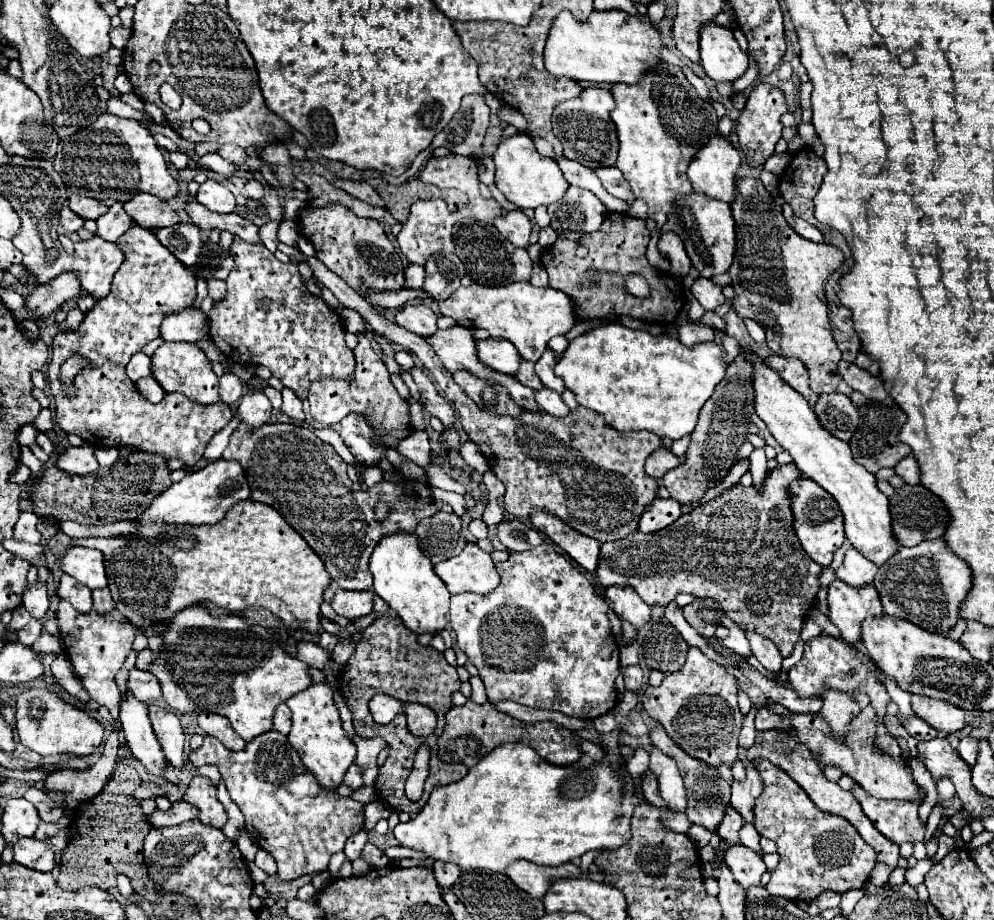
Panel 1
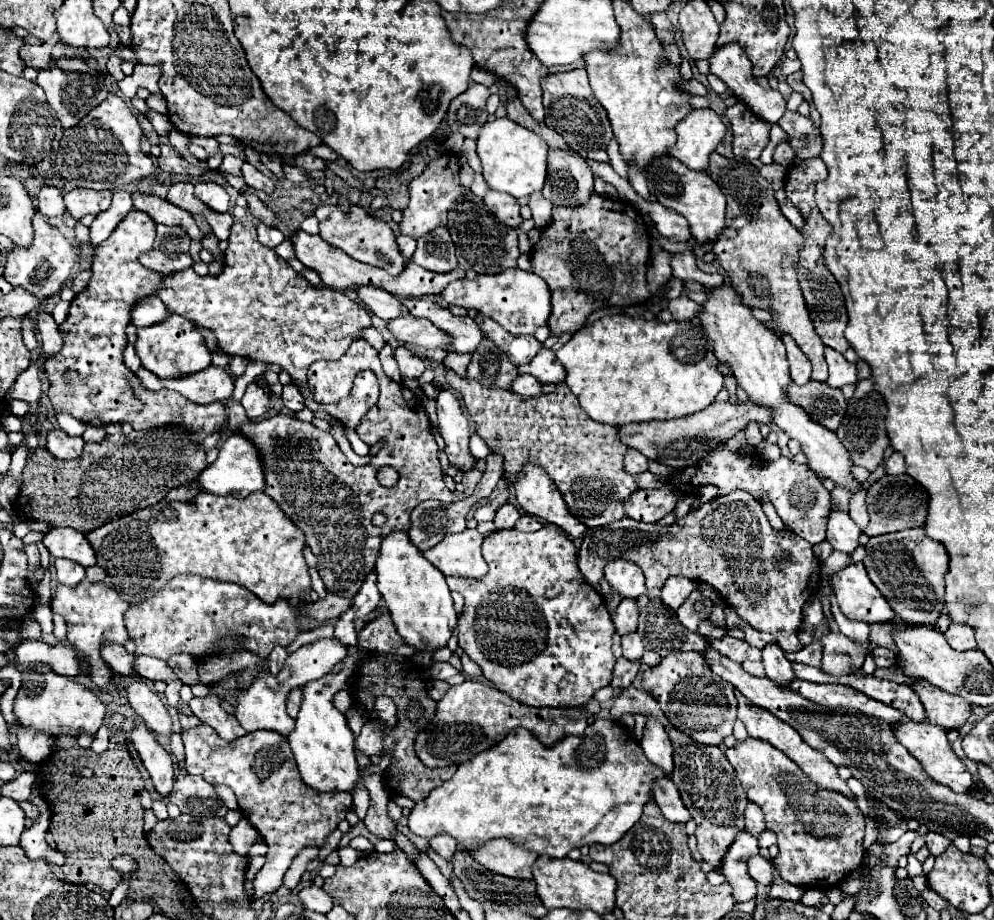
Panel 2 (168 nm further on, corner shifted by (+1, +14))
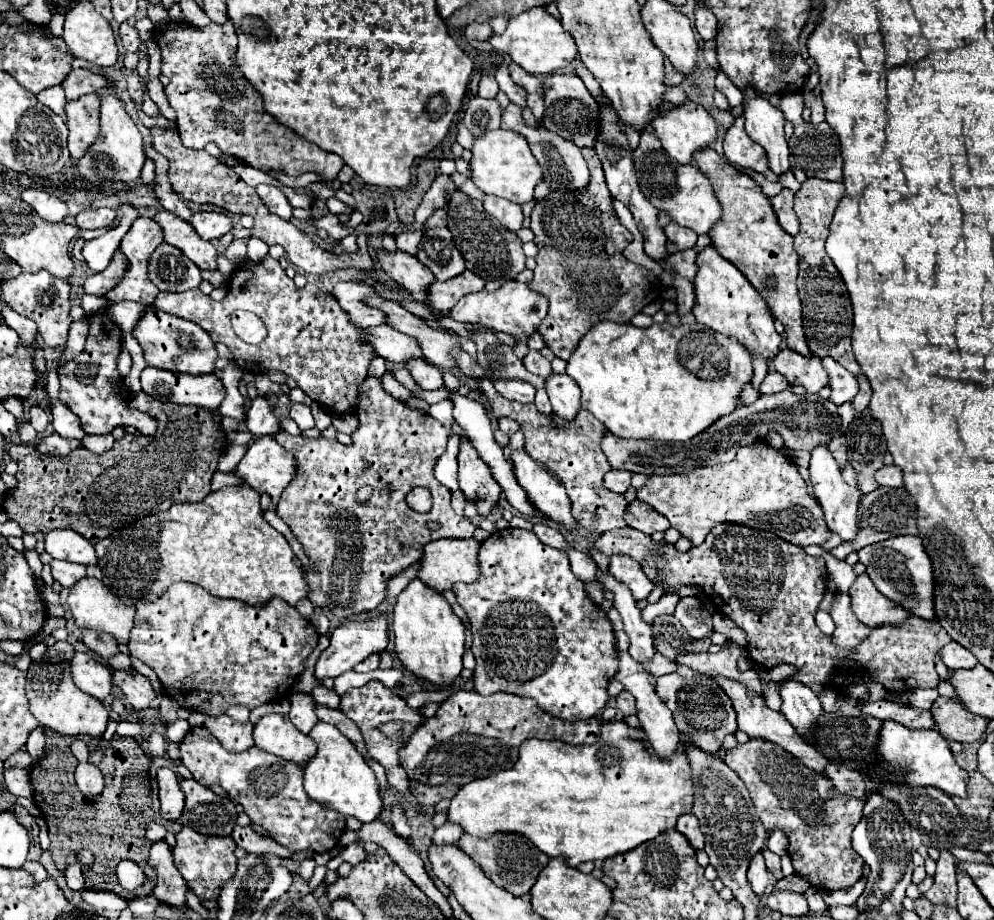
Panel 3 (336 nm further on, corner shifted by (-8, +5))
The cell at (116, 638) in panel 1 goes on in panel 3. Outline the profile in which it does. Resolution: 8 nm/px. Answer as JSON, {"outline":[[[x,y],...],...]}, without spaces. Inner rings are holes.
{"outline":[[[82,578],[78,580],[68,594],[68,606],[70,612],[76,620],[76,626],[80,630],[96,630],[96,632],[106,632],[112,634],[118,642],[128,644],[130,640],[130,630],[132,630],[132,622],[134,622],[134,606],[126,606],[120,602],[120,598],[116,594],[112,594],[100,580],[96,578]]]}

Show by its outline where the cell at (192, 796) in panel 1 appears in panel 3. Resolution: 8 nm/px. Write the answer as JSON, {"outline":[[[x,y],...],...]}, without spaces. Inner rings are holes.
{"outline":[[[182,780],[186,806],[180,816],[182,826],[190,826],[206,836],[230,836],[236,826],[236,808],[228,798],[216,796],[196,780]]]}

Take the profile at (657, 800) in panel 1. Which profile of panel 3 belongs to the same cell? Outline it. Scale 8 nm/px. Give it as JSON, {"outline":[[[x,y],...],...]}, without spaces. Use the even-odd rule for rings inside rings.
{"outline":[[[682,814],[676,822],[676,830],[682,832],[694,848],[704,848],[704,836],[698,828],[698,818],[694,814]]]}

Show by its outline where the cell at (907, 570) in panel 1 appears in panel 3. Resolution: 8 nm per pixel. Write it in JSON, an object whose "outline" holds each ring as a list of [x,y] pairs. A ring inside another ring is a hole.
{"outline":[[[898,536],[858,550],[860,562],[866,566],[866,574],[872,578],[874,586],[892,602],[902,606],[908,614],[922,620],[936,620],[934,610],[934,568],[932,560],[924,550],[918,536]]]}

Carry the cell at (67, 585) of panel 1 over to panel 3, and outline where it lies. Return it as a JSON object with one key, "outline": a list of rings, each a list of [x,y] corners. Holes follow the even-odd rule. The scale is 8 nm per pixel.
{"outline":[[[52,560],[52,576],[56,582],[60,582],[64,588],[74,586],[80,578],[86,576],[86,566],[82,564],[72,564],[64,560]]]}

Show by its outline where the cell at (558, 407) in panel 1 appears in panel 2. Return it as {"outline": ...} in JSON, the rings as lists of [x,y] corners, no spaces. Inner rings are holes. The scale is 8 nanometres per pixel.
{"outline":[[[519,375],[511,383],[511,391],[519,393],[523,397],[537,397],[537,395],[541,395],[541,383],[537,379],[533,379],[533,375]]]}

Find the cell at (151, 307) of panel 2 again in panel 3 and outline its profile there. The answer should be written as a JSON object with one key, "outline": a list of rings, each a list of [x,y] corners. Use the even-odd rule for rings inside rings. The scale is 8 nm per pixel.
{"outline":[[[120,302],[114,306],[114,310],[110,310],[110,314],[114,314],[114,322],[122,326],[122,332],[132,332],[140,318],[146,314],[146,308],[148,306],[140,302]]]}

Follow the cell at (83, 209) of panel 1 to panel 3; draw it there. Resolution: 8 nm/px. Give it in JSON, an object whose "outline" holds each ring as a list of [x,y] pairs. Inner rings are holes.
{"outline":[[[92,208],[92,210],[84,210],[76,216],[76,226],[82,230],[96,230],[96,228],[104,228],[110,226],[112,220],[116,218],[114,208]]]}

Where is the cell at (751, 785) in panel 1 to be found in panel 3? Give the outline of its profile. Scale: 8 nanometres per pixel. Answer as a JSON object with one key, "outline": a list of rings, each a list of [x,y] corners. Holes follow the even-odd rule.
{"outline":[[[764,848],[764,850],[762,850],[762,854],[764,854],[764,860],[766,860],[768,870],[772,870],[778,878],[782,878],[782,872],[780,872],[780,856],[778,856],[778,854],[774,854],[774,852],[770,852],[768,848]]]}

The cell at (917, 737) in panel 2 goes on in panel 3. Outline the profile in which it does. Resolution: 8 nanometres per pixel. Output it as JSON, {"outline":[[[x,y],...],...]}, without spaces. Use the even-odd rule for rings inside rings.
{"outline":[[[896,722],[882,724],[882,740],[880,740],[882,764],[878,766],[878,778],[886,782],[914,782],[914,786],[938,786],[950,796],[966,798],[968,772],[962,770],[950,752],[946,738],[938,734],[938,730],[910,730]]]}

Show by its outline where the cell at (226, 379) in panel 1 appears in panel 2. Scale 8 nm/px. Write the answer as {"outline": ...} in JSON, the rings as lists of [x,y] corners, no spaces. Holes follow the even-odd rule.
{"outline":[[[209,365],[209,369],[203,369],[201,373],[193,373],[189,377],[177,377],[177,381],[163,379],[163,387],[181,393],[193,403],[213,403],[231,397],[233,377],[221,367]]]}

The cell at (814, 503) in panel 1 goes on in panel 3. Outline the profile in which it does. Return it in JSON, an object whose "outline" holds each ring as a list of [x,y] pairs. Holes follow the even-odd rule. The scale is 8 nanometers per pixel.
{"outline":[[[764,440],[740,448],[736,458],[724,466],[704,466],[672,476],[650,476],[646,486],[638,490],[638,500],[648,502],[664,514],[672,528],[690,538],[694,546],[704,542],[710,526],[728,520],[768,530],[798,546],[824,544],[832,536],[824,522],[824,510],[808,494],[796,464]]]}

